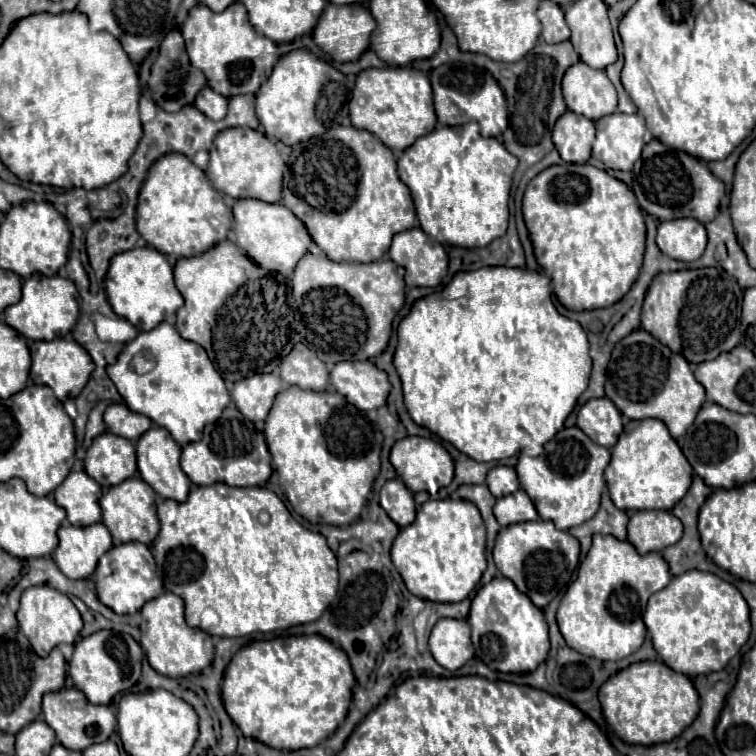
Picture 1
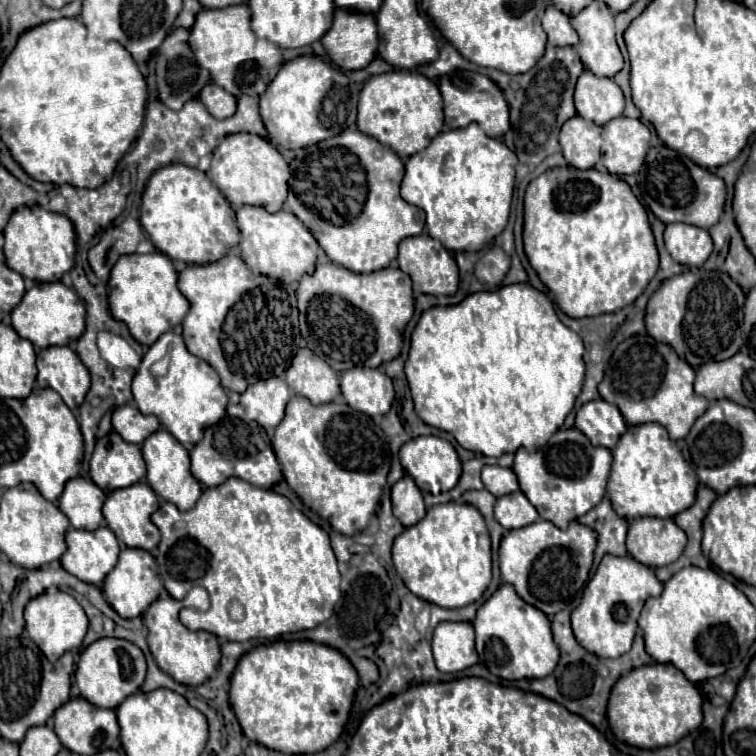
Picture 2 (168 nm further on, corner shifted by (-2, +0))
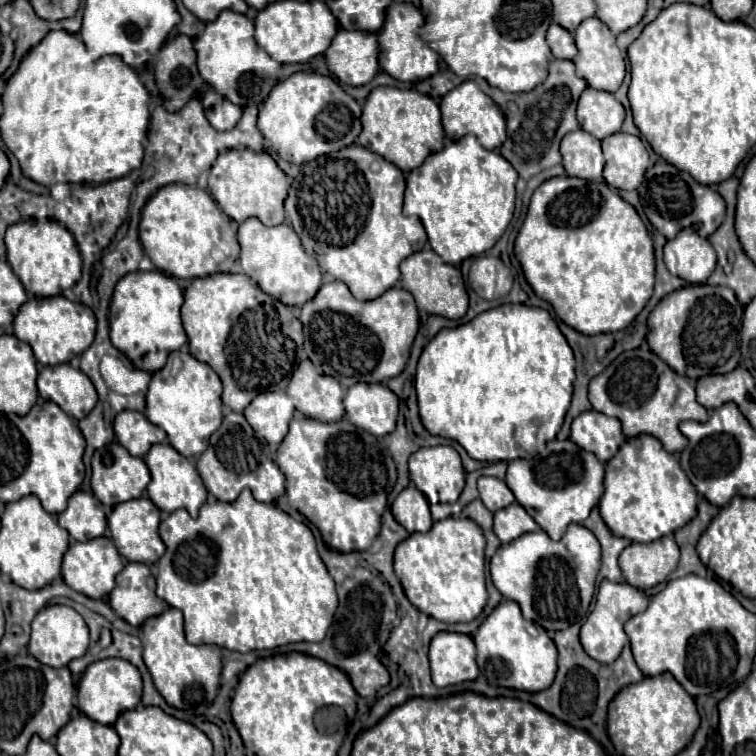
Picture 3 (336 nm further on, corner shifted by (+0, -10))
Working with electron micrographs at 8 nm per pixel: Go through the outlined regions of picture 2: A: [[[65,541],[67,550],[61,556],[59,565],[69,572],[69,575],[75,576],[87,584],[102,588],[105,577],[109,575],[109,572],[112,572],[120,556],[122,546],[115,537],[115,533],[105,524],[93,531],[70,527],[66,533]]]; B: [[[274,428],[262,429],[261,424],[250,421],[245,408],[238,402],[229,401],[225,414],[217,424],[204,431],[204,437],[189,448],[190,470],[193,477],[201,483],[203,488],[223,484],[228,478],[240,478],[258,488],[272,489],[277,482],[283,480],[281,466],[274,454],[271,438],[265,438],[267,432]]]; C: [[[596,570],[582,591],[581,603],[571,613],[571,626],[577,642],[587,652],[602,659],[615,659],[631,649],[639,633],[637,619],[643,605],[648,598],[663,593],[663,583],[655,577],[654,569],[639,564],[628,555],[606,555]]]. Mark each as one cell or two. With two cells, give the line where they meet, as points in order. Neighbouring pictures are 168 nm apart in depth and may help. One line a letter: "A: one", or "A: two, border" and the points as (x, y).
A: one
B: one
C: one

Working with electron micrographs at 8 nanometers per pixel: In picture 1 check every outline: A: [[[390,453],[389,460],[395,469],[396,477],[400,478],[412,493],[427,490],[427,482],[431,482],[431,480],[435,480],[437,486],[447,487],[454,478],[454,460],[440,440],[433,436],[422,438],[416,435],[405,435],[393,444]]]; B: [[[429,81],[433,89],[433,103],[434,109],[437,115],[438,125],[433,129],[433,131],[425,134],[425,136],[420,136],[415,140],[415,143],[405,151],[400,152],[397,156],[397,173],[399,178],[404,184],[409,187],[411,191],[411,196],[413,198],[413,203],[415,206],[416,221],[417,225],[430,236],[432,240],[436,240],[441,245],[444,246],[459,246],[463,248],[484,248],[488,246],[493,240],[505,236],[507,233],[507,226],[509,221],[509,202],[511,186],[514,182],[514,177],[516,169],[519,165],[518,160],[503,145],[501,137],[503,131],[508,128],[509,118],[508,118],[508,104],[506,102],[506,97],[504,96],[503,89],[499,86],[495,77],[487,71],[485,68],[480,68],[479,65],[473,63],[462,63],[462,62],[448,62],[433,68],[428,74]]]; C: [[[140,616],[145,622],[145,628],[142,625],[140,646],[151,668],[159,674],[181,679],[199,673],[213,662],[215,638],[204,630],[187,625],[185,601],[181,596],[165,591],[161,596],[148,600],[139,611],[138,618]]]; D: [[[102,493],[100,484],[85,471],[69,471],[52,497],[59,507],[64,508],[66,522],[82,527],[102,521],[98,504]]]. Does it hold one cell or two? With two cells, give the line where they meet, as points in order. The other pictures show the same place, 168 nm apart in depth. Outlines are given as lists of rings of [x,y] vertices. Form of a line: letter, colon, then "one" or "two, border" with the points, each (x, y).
A: one
B: two, border (438, 125), (459, 125), (473, 120), (479, 127), (479, 132), (482, 135), (500, 138)
C: one
D: one

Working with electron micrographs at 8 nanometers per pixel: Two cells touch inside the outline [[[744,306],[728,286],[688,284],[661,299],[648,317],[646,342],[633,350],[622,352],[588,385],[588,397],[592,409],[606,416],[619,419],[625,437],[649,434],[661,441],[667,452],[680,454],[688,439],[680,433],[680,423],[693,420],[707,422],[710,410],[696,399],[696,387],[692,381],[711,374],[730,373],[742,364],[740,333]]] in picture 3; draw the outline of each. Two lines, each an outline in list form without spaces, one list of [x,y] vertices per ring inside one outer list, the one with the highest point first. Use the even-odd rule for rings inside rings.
[[[688,284],[661,299],[661,302],[648,317],[646,343],[663,362],[667,363],[676,374],[681,374],[692,381],[711,374],[730,373],[742,364],[740,354],[740,333],[744,306],[737,300],[735,292],[728,286],[711,284]]]
[[[646,342],[622,352],[601,374],[591,378],[588,397],[592,409],[619,419],[625,437],[649,434],[661,441],[667,452],[676,454],[680,454],[688,443],[687,437],[680,433],[680,423],[689,420],[707,422],[710,415],[710,410],[697,402],[692,380],[676,374]]]

